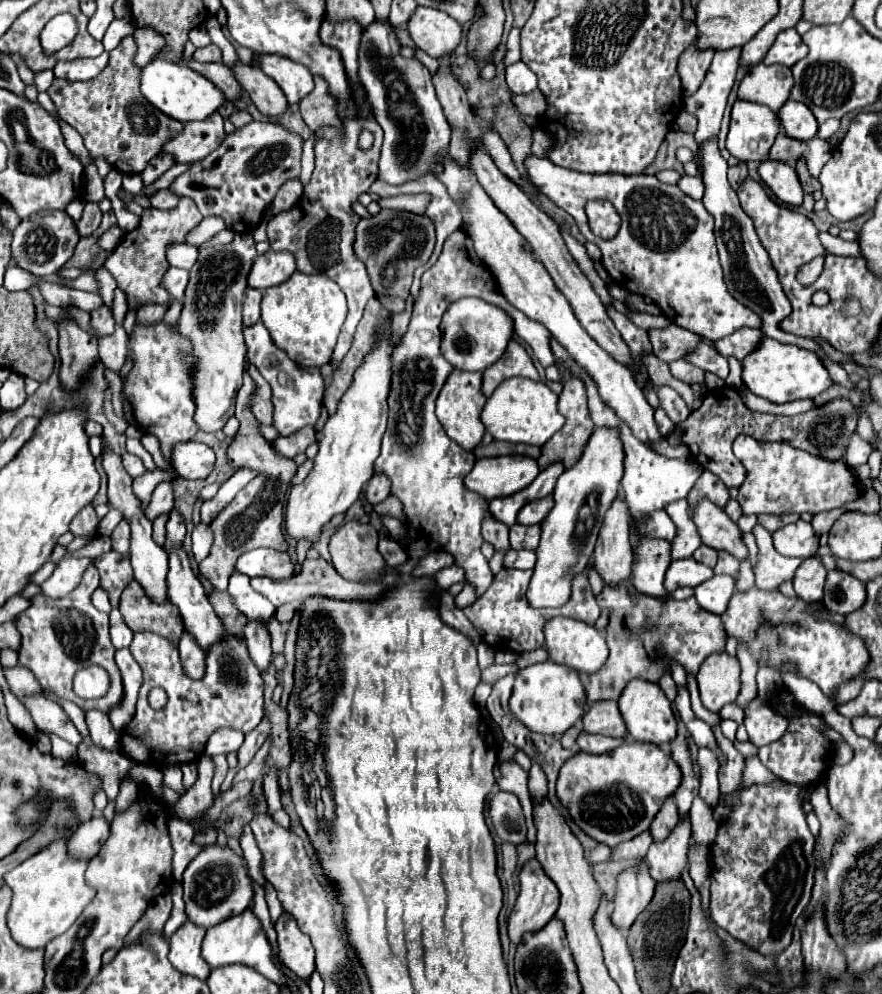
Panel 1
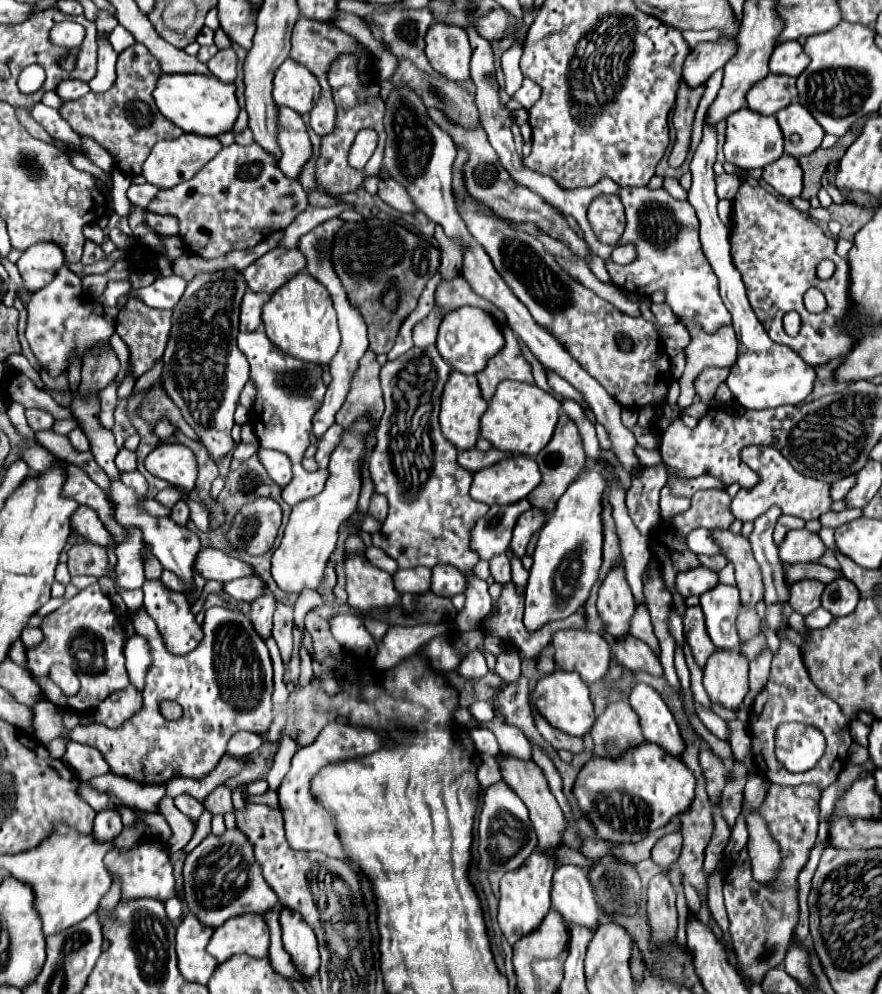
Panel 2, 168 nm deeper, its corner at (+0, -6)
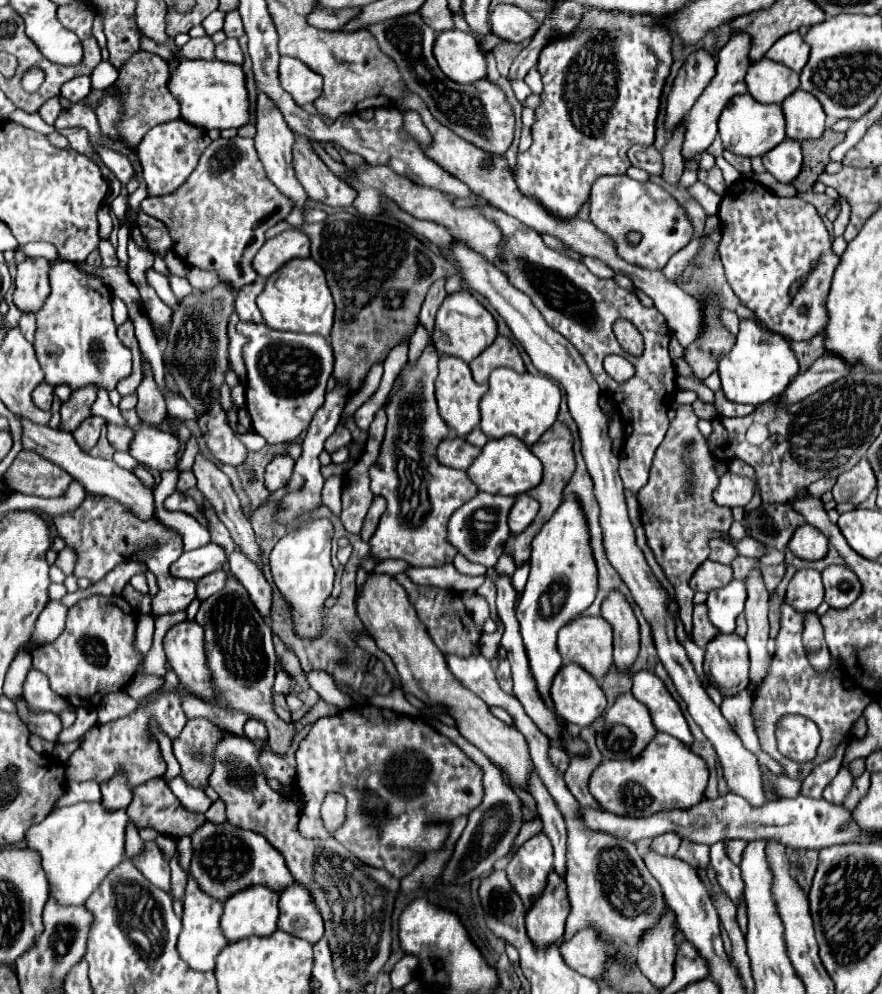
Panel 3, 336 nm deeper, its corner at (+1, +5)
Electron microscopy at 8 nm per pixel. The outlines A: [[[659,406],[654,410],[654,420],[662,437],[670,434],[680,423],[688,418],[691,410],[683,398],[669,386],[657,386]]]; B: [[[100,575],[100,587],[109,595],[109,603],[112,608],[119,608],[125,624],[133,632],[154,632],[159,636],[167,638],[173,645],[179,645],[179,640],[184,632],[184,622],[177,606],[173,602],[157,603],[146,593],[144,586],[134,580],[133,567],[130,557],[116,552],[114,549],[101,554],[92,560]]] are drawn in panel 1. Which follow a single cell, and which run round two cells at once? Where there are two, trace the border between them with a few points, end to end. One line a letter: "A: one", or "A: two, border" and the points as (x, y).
A: two, border (660, 405), (667, 416), (675, 426)
B: two, border (133, 578), (120, 593), (118, 607)

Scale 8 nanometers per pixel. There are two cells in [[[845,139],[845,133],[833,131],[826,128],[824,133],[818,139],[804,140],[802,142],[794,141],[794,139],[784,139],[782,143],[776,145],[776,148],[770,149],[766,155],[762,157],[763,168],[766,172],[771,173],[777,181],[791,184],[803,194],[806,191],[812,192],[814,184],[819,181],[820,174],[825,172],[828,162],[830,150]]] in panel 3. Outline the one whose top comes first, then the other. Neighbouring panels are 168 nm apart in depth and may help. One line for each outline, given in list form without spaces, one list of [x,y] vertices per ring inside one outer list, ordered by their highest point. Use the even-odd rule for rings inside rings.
[[[827,127],[818,139],[802,141],[802,170],[791,185],[803,194],[806,194],[806,191],[812,192],[814,184],[819,181],[820,174],[825,172],[826,164],[831,162],[830,150],[844,139],[845,133],[833,131]]]
[[[784,139],[776,148],[770,149],[762,157],[763,168],[771,173],[777,181],[791,184],[800,174],[803,164],[801,142]]]

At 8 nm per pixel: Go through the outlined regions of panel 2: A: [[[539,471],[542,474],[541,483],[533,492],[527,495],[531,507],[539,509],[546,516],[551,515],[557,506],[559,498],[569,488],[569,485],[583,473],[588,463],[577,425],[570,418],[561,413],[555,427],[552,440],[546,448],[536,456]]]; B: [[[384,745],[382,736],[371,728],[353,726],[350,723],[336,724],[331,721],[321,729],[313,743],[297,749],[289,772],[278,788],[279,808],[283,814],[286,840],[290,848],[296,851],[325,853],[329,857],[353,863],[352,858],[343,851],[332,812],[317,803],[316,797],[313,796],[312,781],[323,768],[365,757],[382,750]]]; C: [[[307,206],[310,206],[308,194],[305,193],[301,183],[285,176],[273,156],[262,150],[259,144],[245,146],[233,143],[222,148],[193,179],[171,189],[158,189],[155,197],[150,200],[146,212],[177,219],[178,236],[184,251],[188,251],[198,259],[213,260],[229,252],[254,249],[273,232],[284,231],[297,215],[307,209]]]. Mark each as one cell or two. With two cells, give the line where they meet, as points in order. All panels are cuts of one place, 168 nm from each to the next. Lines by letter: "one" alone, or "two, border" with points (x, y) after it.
A: one
B: one
C: one

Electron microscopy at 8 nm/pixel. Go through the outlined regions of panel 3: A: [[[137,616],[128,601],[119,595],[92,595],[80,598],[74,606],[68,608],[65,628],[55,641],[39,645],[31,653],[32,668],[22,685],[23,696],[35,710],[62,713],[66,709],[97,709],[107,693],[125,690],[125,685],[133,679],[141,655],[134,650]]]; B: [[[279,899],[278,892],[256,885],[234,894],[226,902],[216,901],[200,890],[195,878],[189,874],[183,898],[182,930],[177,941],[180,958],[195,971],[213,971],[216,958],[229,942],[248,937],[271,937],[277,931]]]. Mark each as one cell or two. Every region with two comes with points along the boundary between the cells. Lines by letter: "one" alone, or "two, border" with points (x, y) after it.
A: two, border (33, 669), (39, 670), (47, 679), (49, 686), (72, 707)
B: two, border (223, 902), (219, 918), (219, 928), (229, 941)

